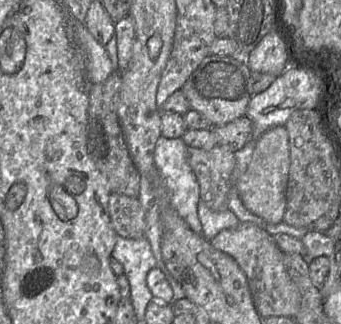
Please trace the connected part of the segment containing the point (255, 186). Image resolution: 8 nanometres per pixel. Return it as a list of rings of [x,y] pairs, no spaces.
[[[285,126],[266,131],[258,140],[245,173],[237,182],[240,199],[247,210],[267,223],[283,221],[290,166],[289,136]]]

